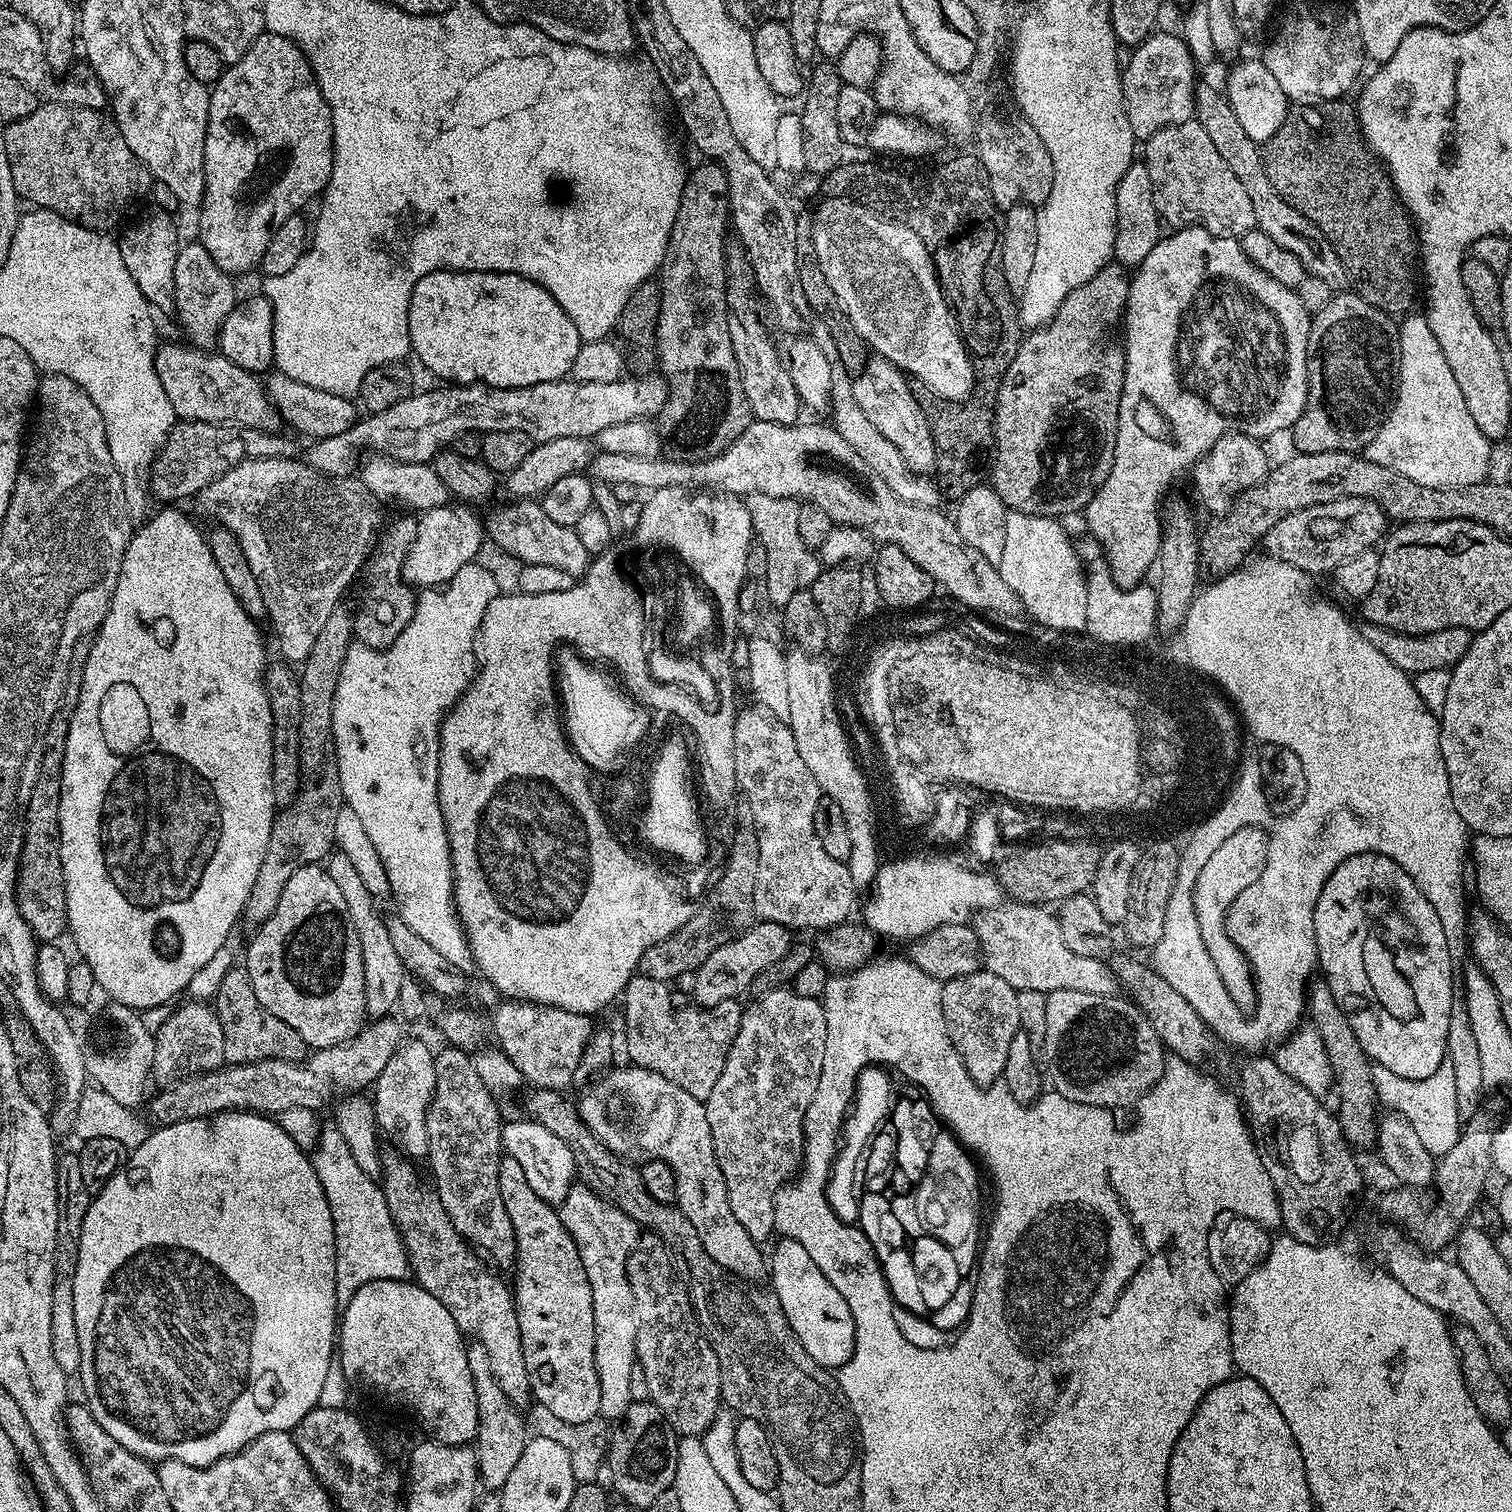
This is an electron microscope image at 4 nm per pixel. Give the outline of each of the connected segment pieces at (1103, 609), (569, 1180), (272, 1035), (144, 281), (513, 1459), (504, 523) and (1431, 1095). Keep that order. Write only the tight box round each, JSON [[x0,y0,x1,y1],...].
[[1084,554,1156,646],[500,1119,578,1206],[214,967,310,1064],[119,206,182,313],[467,1342,526,1490],[486,498,590,578],[1372,1056,1462,1158]]

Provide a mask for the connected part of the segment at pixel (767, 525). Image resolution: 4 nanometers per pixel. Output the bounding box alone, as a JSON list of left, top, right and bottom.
[743,494,822,609]

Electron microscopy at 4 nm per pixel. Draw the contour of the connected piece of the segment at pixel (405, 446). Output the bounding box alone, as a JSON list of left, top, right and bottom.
[306,374,668,476]

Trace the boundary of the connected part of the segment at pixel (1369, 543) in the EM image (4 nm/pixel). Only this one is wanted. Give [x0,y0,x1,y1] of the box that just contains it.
[1262,496,1390,574]

